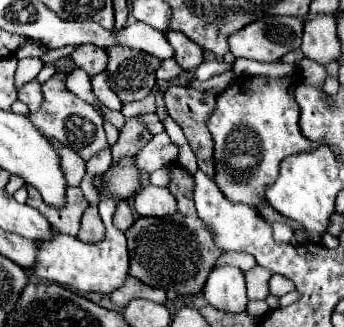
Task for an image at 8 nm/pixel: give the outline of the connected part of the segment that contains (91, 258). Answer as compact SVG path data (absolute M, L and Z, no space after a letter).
M106 196L106 200L100 200L98 203L99 214L106 224L106 240L98 244L84 244L78 238L56 234L50 242L38 244L38 264L34 266L34 274L40 280L56 282L60 286L68 286L70 290L78 290L78 292L112 294L114 290L118 290L126 282L128 266L130 266L126 236L122 230L118 230L112 224L112 214L118 202L120 200L110 200L110 196Z

